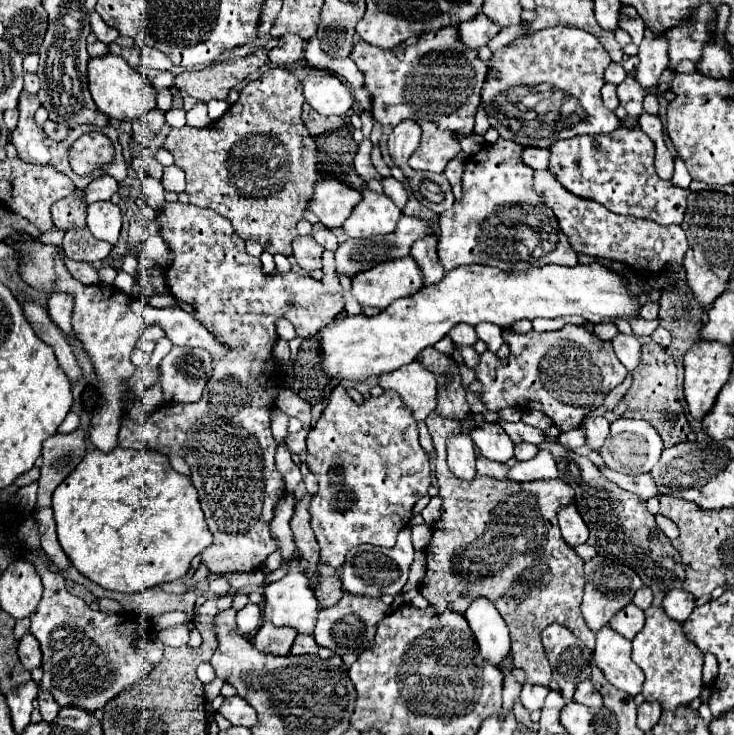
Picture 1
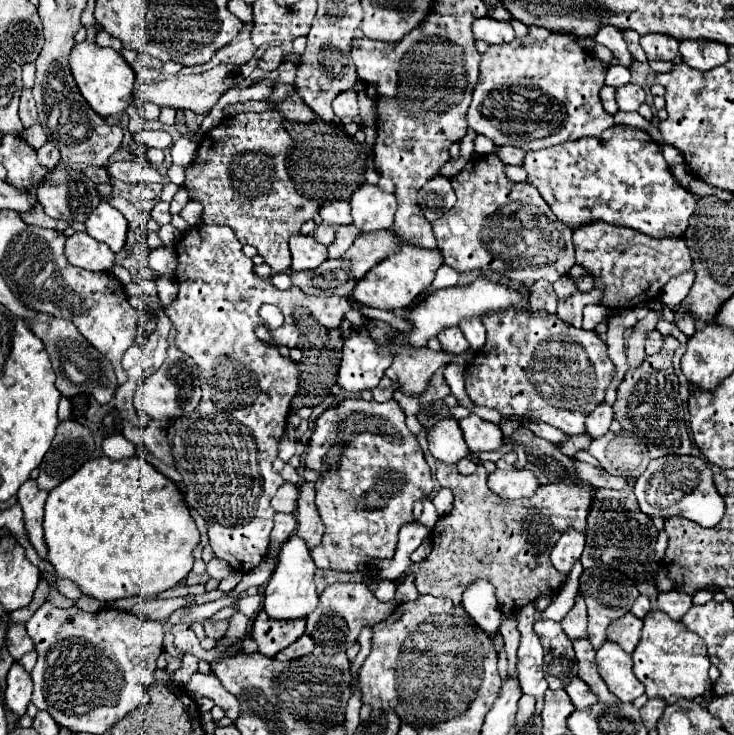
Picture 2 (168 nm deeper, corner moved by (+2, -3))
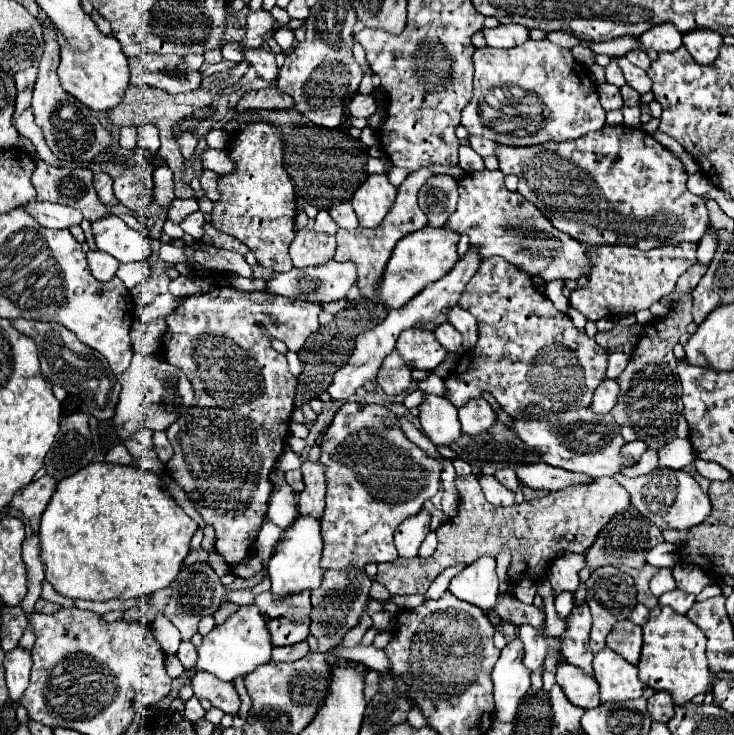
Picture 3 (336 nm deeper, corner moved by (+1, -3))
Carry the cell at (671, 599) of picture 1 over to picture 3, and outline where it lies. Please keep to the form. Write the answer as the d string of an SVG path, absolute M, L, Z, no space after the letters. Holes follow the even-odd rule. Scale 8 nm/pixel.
M671 590L671 592L665 592L663 596L659 596L659 604L671 606L677 614L687 614L687 610L695 604L695 596L681 592L681 590Z

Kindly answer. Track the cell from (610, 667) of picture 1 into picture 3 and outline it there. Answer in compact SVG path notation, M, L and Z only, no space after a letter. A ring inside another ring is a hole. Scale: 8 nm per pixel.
M609 648L595 654L593 672L601 688L601 702L625 702L639 698L647 688L637 678L637 666L631 666Z

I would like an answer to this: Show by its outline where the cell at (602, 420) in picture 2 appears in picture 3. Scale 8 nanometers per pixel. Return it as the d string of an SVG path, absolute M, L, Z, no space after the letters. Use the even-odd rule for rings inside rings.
M603 380L603 384L599 384L599 388L593 394L593 412L605 414L611 412L611 408L617 404L617 396L619 396L619 384L615 380Z

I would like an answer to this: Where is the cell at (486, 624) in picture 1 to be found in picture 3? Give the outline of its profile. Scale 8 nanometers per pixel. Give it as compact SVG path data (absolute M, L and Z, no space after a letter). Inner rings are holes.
M483 556L461 570L449 584L449 592L457 598L479 606L481 610L489 612L495 608L497 592L499 592L499 578L495 572L495 558Z

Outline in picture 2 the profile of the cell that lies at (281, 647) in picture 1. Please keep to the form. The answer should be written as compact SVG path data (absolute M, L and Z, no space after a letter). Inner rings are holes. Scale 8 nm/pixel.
M262 610L252 626L252 636L258 644L258 652L274 658L280 650L288 648L304 634L304 624L306 620L270 620Z

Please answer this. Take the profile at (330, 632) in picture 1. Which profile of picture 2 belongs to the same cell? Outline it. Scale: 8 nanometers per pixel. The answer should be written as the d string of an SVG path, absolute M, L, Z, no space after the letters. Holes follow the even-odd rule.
M332 584L320 594L318 608L306 618L306 632L318 646L322 646L324 654L346 652L352 644L356 644L362 628L372 626L378 620L386 620L386 616L394 612L396 604L396 600L380 602L368 584Z

